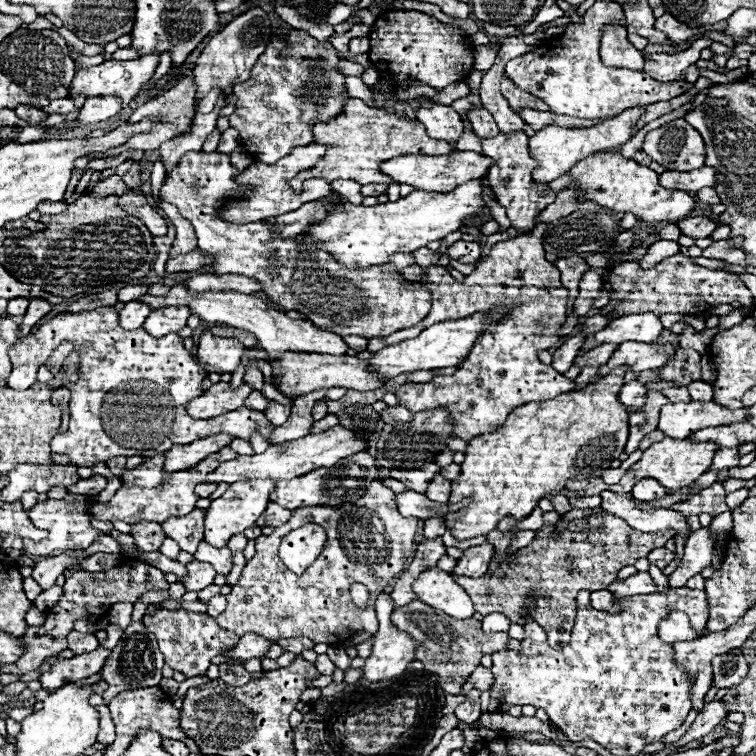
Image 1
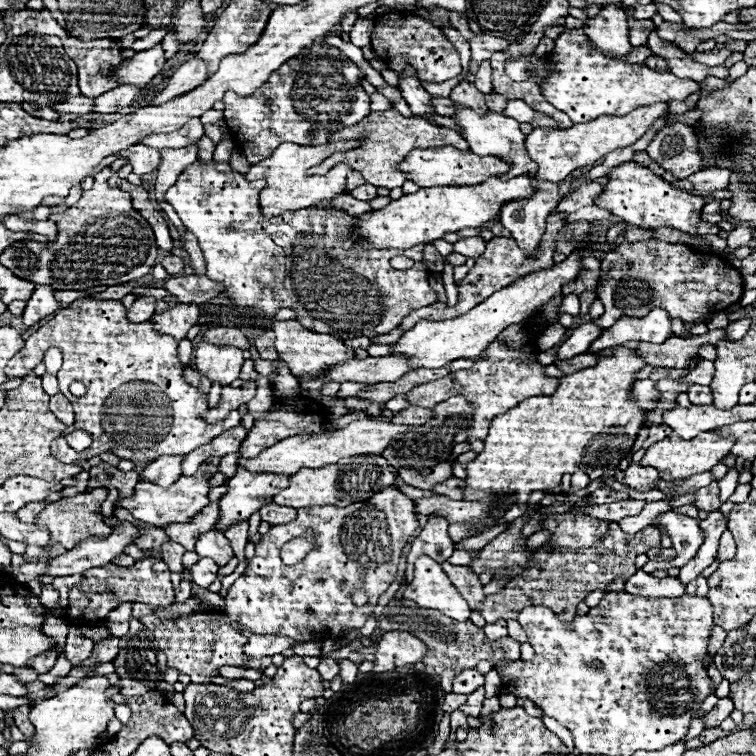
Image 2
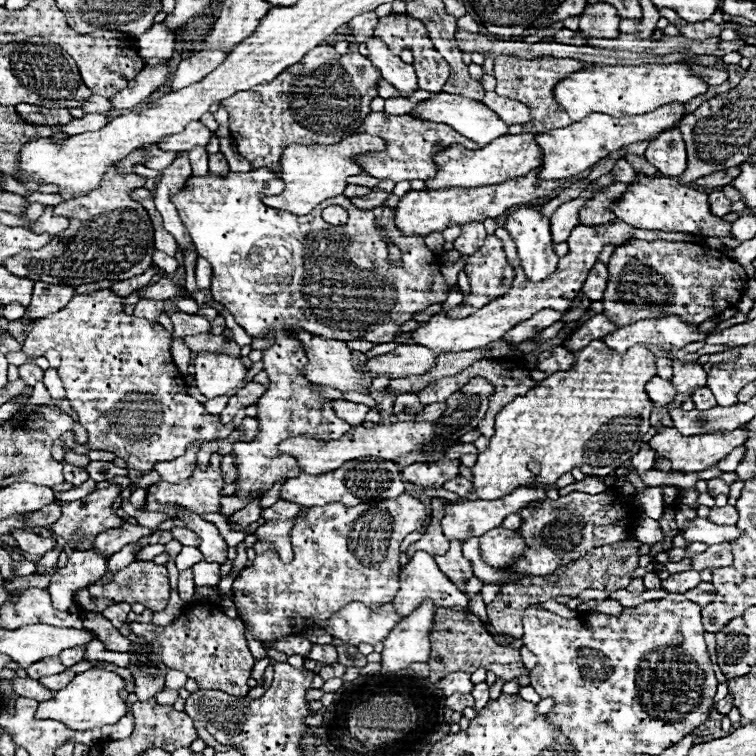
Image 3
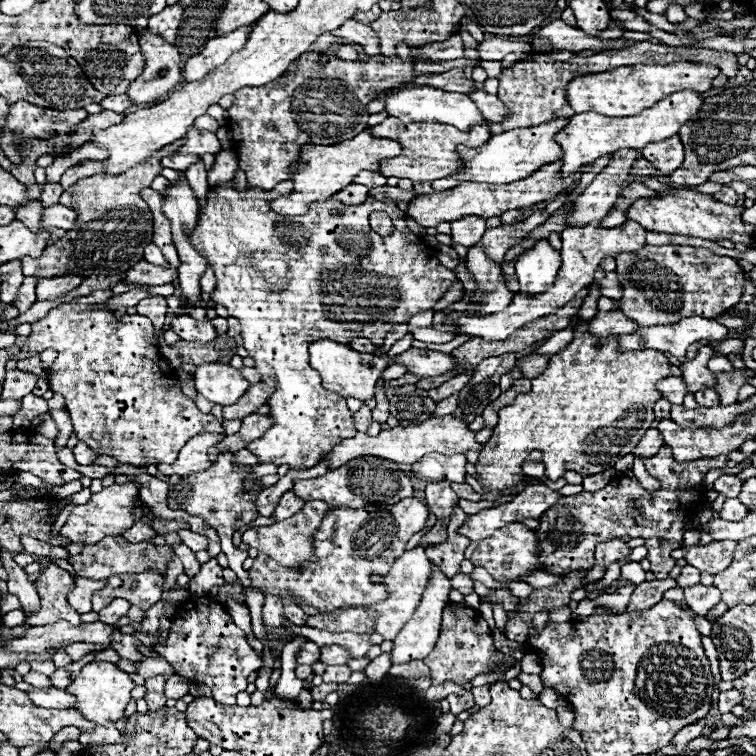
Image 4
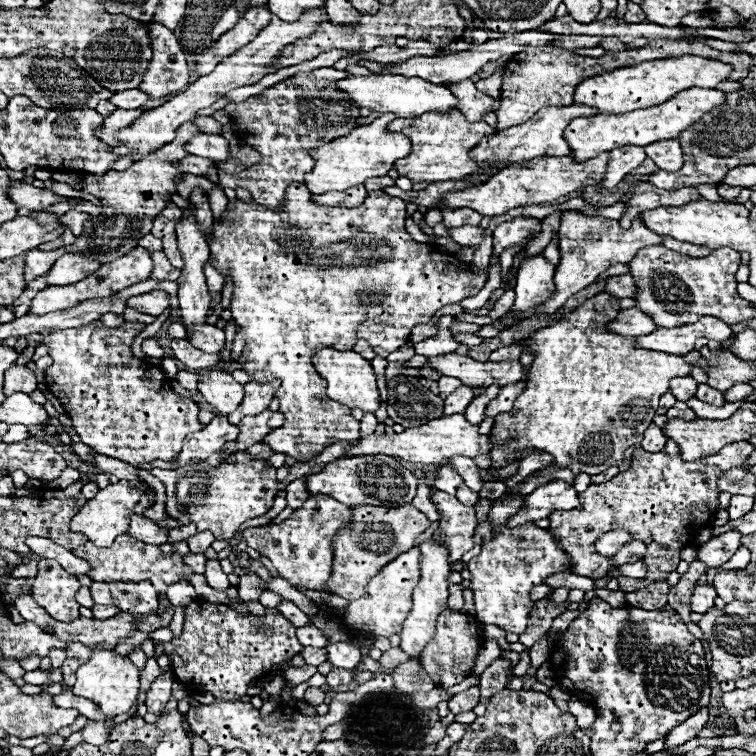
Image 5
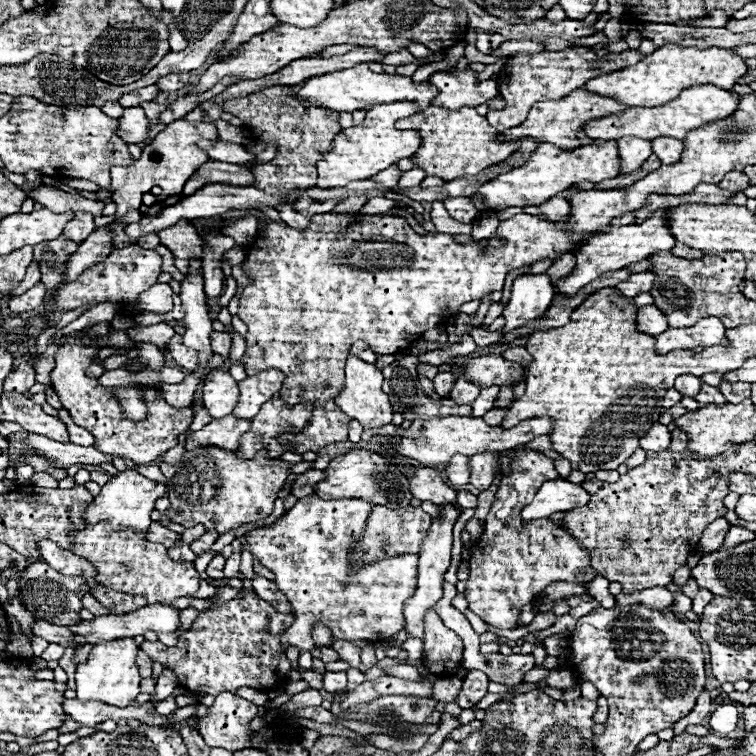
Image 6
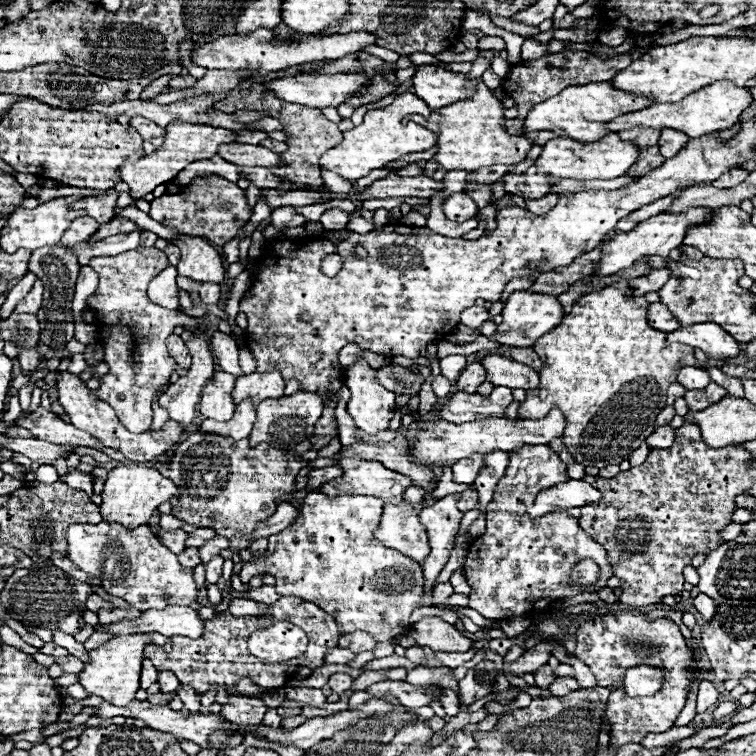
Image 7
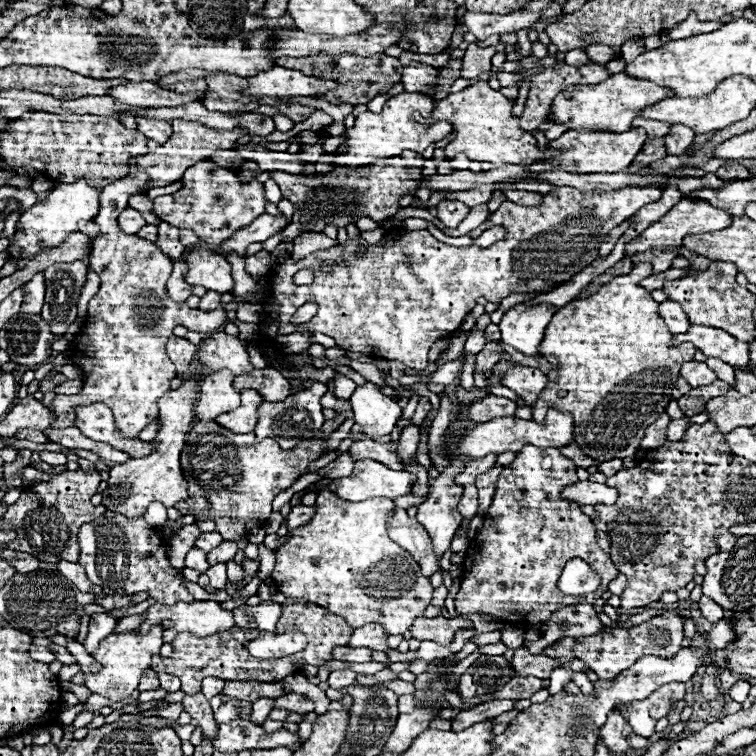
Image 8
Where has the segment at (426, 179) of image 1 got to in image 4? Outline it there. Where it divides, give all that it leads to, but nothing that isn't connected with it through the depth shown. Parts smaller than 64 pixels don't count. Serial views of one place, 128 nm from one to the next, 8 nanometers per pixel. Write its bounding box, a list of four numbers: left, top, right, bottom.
[434,120,568,190]

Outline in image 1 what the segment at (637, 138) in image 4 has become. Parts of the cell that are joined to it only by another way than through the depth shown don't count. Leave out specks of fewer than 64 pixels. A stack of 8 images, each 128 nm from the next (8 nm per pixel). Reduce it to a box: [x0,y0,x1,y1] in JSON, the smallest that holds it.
[530,108,644,184]

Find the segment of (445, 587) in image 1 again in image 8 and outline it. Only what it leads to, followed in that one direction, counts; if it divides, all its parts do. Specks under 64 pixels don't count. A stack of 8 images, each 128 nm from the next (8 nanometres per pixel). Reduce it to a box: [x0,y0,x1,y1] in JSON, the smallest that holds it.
[248,488,434,660]

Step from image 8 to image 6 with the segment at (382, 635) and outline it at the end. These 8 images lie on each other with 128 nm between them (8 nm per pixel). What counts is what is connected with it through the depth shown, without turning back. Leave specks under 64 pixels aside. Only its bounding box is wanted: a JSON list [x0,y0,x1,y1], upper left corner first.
[330,640,360,668]

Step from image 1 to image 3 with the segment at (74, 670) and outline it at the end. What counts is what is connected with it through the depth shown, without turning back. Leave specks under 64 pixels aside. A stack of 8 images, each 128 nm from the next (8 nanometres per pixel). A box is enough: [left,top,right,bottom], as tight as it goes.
[82,612,130,652]

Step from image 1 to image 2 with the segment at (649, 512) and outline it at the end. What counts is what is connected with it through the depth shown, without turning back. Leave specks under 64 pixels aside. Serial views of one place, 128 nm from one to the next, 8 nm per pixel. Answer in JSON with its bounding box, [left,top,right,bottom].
[642,510,704,573]

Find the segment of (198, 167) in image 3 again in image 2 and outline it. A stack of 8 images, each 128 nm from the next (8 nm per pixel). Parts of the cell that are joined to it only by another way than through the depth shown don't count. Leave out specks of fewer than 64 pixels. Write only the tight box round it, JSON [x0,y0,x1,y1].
[198,136,216,160]

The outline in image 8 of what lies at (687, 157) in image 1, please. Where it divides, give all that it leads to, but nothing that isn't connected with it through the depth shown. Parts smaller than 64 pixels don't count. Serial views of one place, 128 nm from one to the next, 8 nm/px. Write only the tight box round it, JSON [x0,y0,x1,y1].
[664,124,694,156]

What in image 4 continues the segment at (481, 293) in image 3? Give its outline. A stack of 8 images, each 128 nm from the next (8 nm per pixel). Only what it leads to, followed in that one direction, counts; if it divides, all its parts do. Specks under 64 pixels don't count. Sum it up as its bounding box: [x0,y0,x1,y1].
[450,244,514,318]

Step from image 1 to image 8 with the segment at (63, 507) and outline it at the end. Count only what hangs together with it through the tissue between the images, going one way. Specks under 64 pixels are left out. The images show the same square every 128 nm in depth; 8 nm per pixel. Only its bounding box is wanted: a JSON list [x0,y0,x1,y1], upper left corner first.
[102,368,202,518]

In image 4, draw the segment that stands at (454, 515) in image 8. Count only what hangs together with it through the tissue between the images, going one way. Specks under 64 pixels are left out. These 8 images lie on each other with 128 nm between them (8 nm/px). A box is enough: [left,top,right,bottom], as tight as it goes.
[390,566,452,664]

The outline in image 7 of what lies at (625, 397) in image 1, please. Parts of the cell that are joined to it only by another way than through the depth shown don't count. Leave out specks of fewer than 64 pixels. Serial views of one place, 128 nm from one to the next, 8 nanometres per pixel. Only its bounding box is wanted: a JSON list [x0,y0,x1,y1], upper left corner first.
[676,368,712,390]

